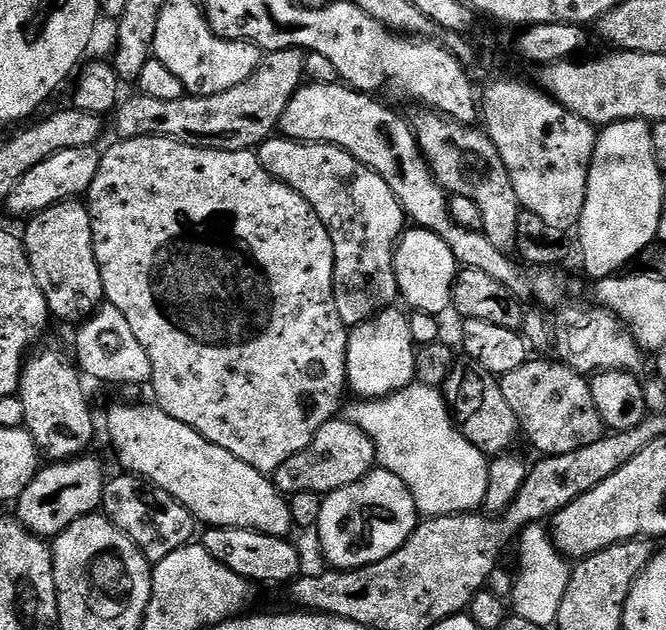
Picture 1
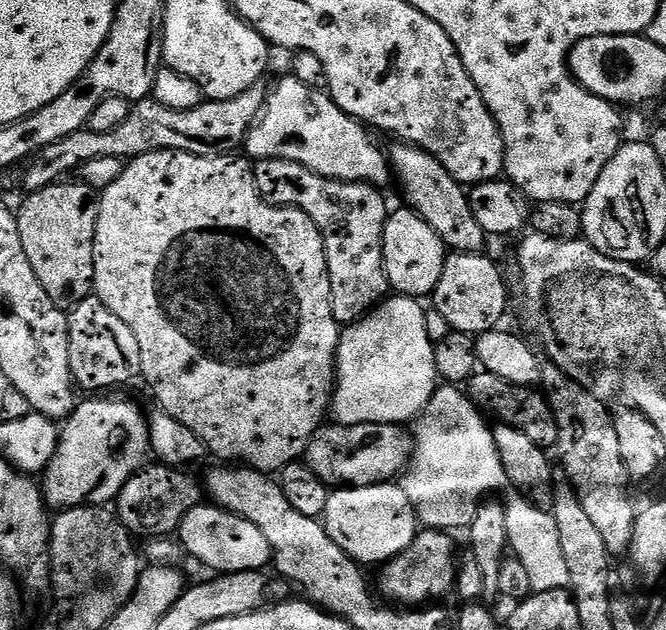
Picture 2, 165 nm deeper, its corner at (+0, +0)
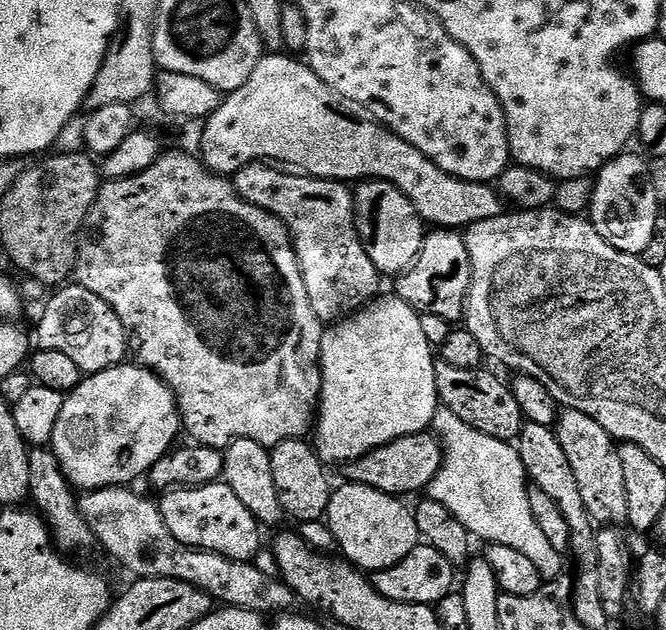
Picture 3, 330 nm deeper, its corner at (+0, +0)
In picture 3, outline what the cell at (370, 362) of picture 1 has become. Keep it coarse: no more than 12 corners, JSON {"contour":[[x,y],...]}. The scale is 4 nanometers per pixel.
{"contour":[[377,295],[325,327],[314,447],[344,466],[427,432],[421,313]]}

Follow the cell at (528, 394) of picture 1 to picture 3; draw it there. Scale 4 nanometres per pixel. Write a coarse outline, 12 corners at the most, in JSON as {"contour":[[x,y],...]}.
{"contour":[[440,362],[436,393],[450,414],[515,442],[518,398],[487,367]]}

